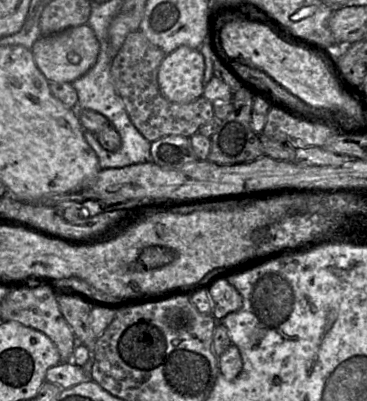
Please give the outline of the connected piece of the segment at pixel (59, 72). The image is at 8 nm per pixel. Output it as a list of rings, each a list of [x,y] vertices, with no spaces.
[[[84,24],[53,35],[40,36],[31,50],[37,67],[49,82],[73,83],[95,64],[100,43],[93,29]]]

